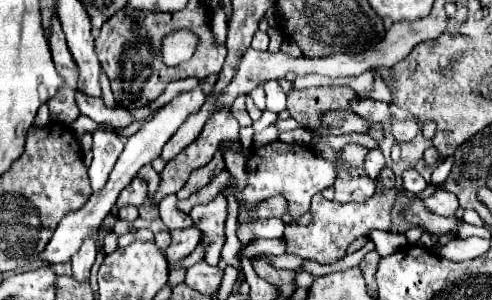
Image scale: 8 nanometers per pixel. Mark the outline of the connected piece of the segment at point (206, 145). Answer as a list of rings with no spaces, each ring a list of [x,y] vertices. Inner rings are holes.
[[[224,107],[222,111],[214,113],[212,119],[206,123],[206,127],[202,129],[200,137],[198,137],[192,145],[188,145],[182,153],[178,153],[176,159],[172,159],[172,161],[166,163],[164,171],[160,173],[160,187],[158,187],[158,191],[156,191],[156,195],[152,197],[150,203],[152,203],[152,205],[158,205],[158,201],[160,201],[162,197],[166,197],[166,195],[170,195],[170,193],[178,193],[178,191],[182,189],[182,185],[186,183],[188,175],[190,175],[194,169],[206,165],[206,163],[214,157],[214,153],[220,149],[220,145],[222,145],[224,141],[240,143],[240,125],[238,125],[238,121],[230,115],[230,107],[228,107],[228,109]]]

